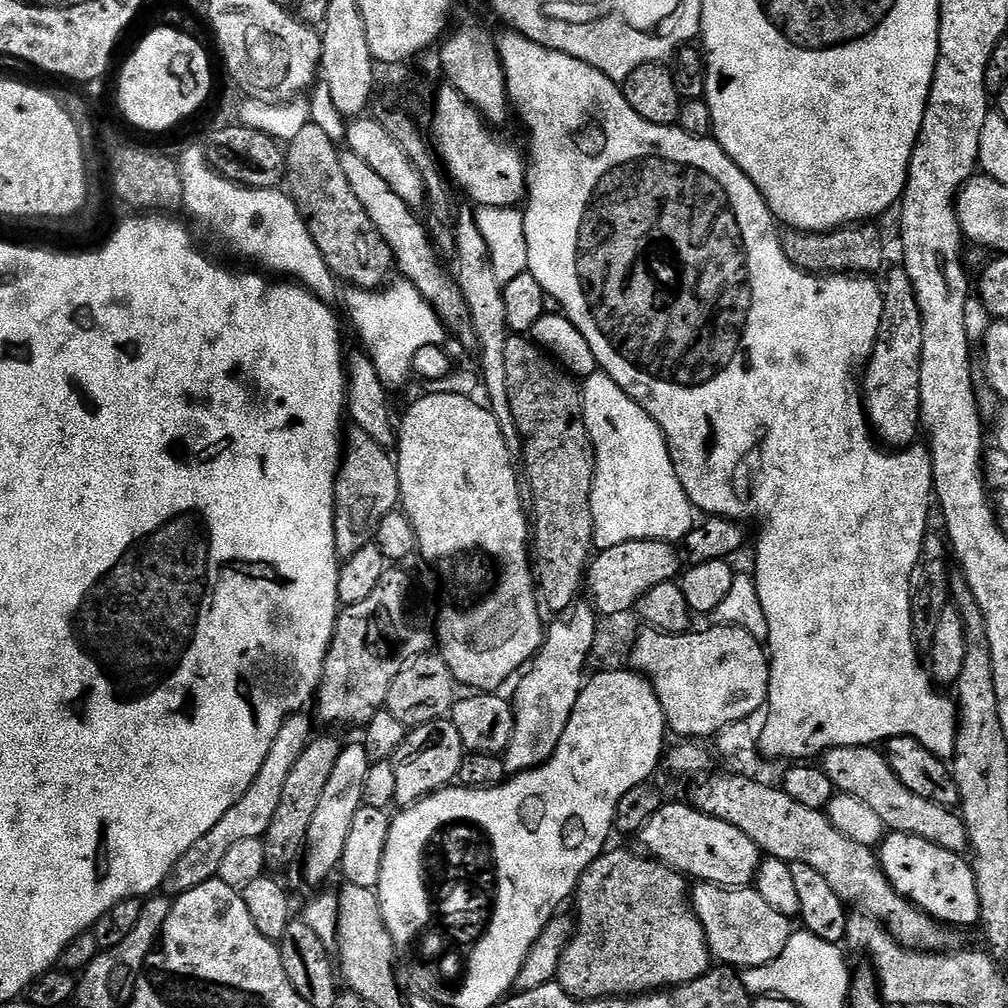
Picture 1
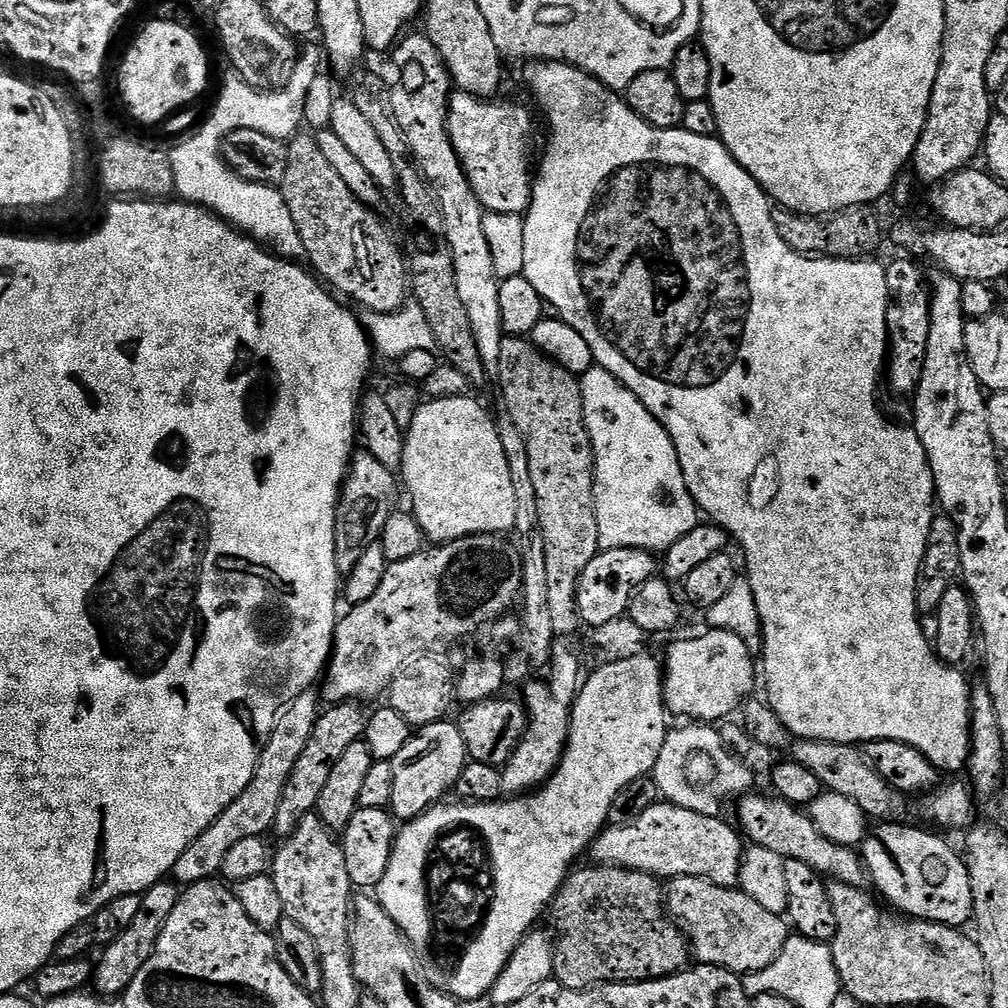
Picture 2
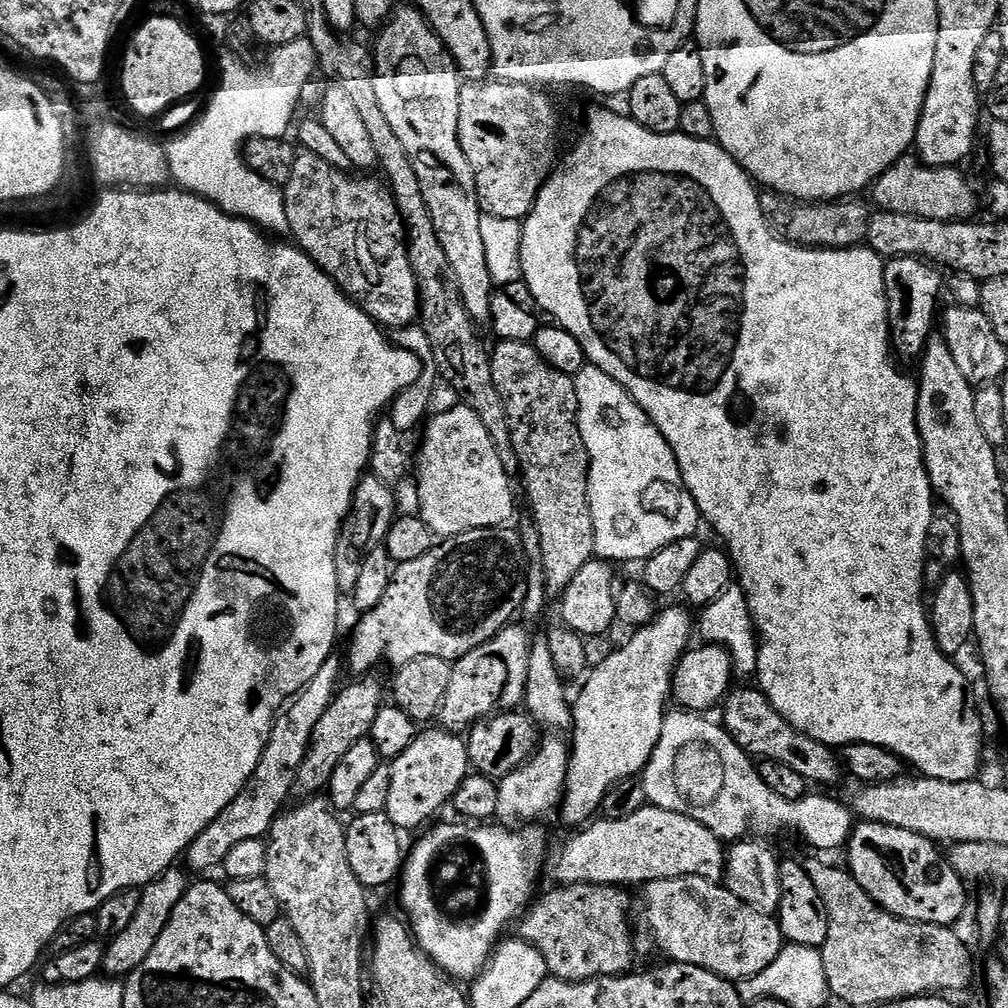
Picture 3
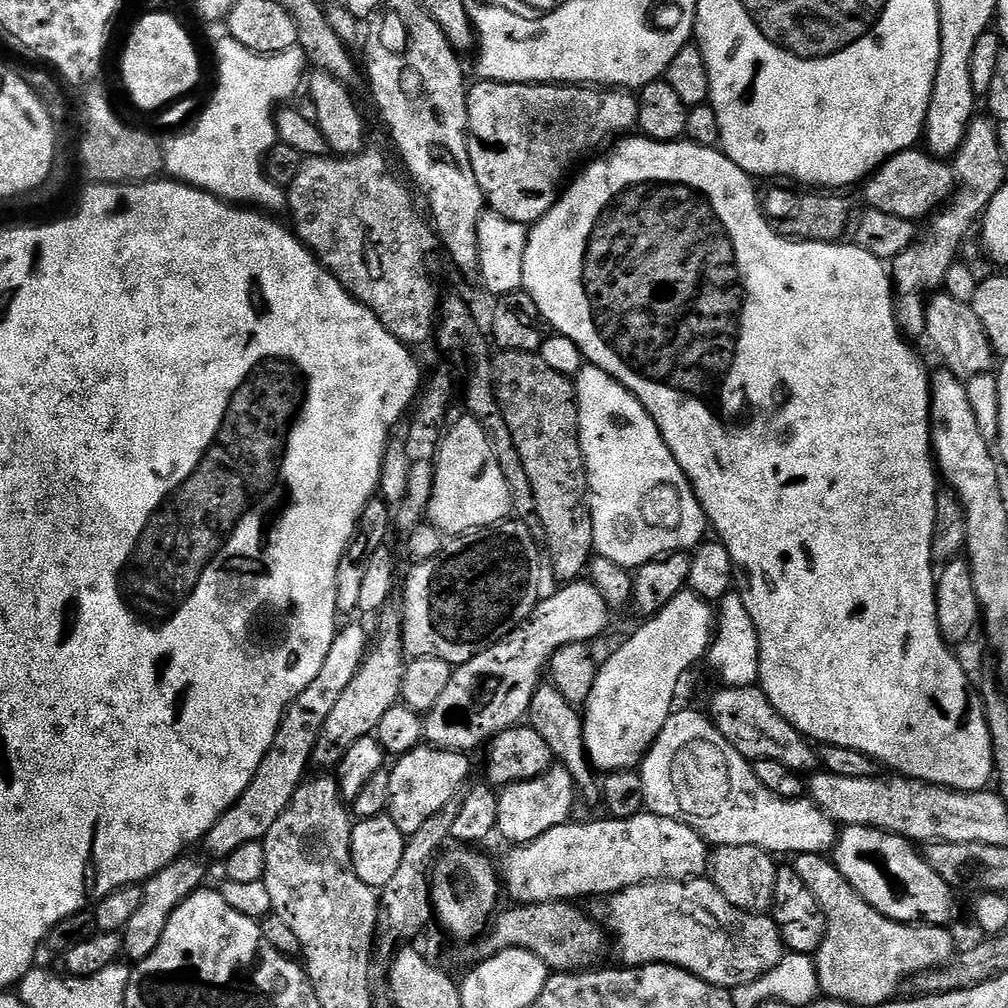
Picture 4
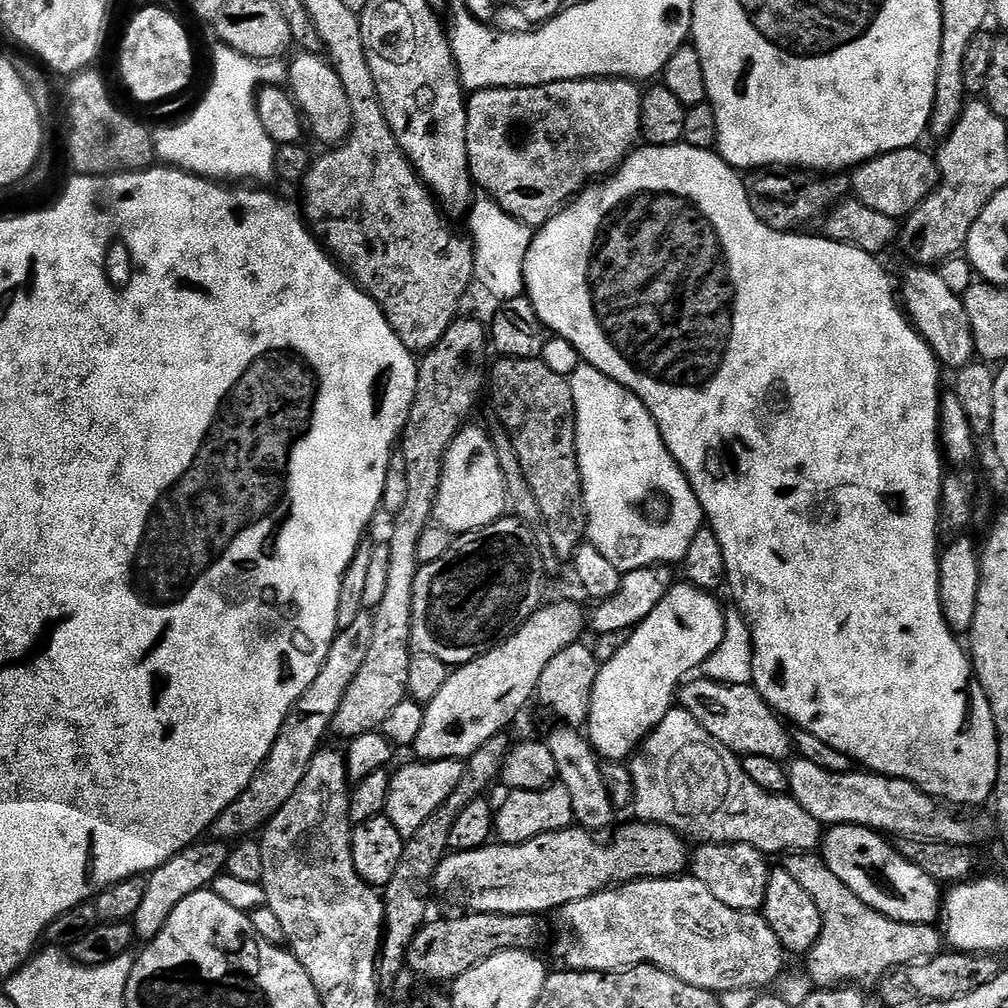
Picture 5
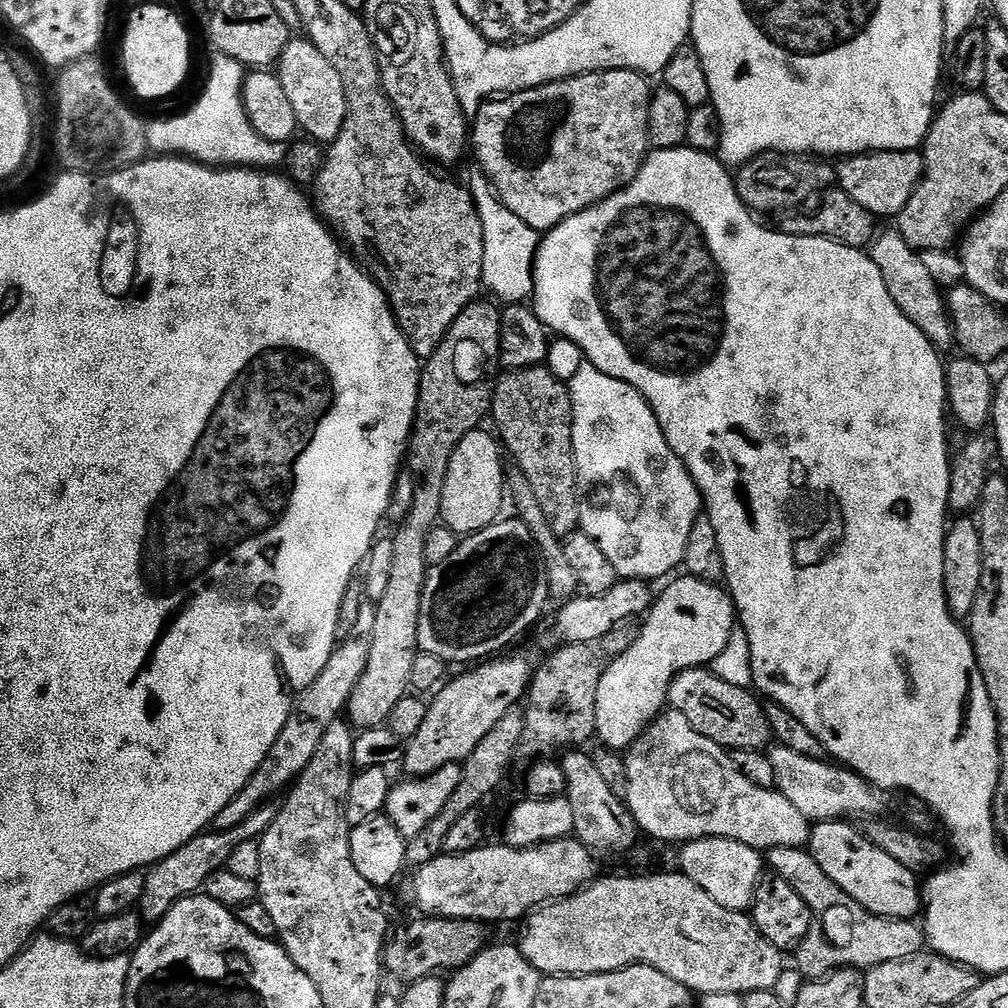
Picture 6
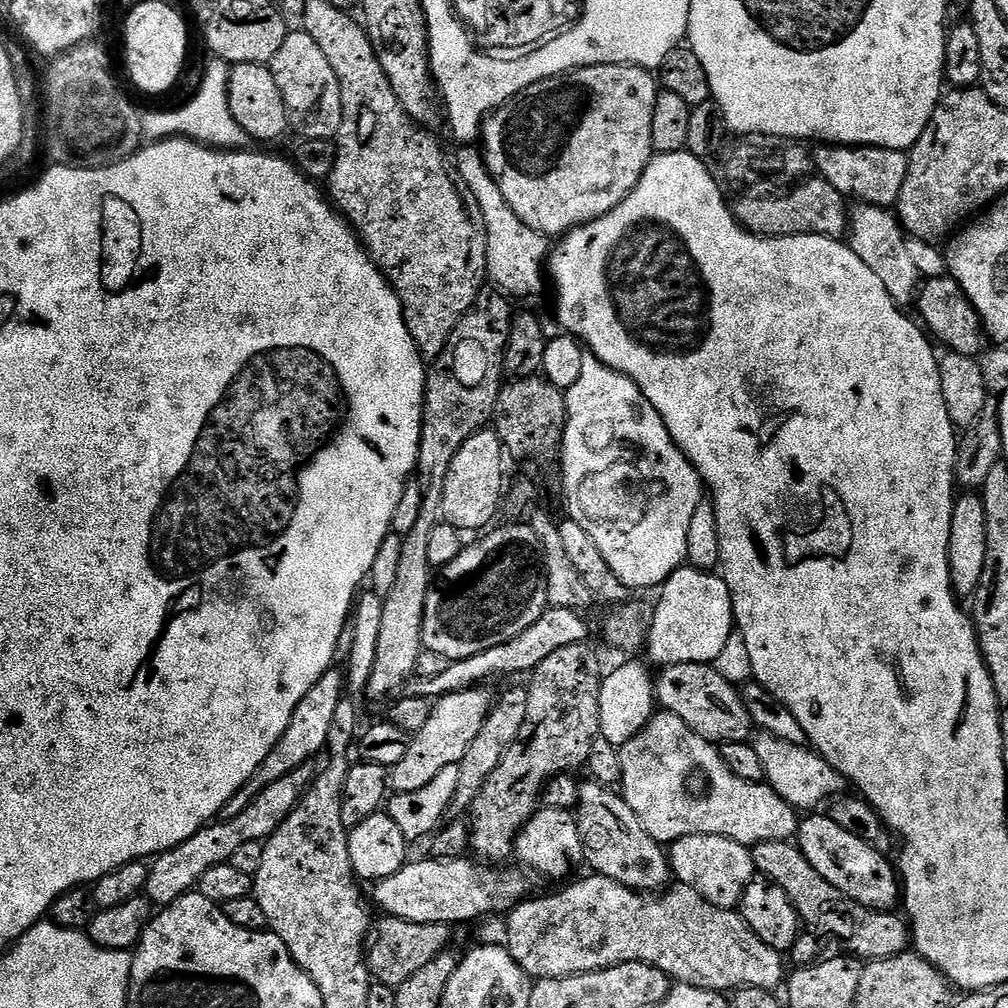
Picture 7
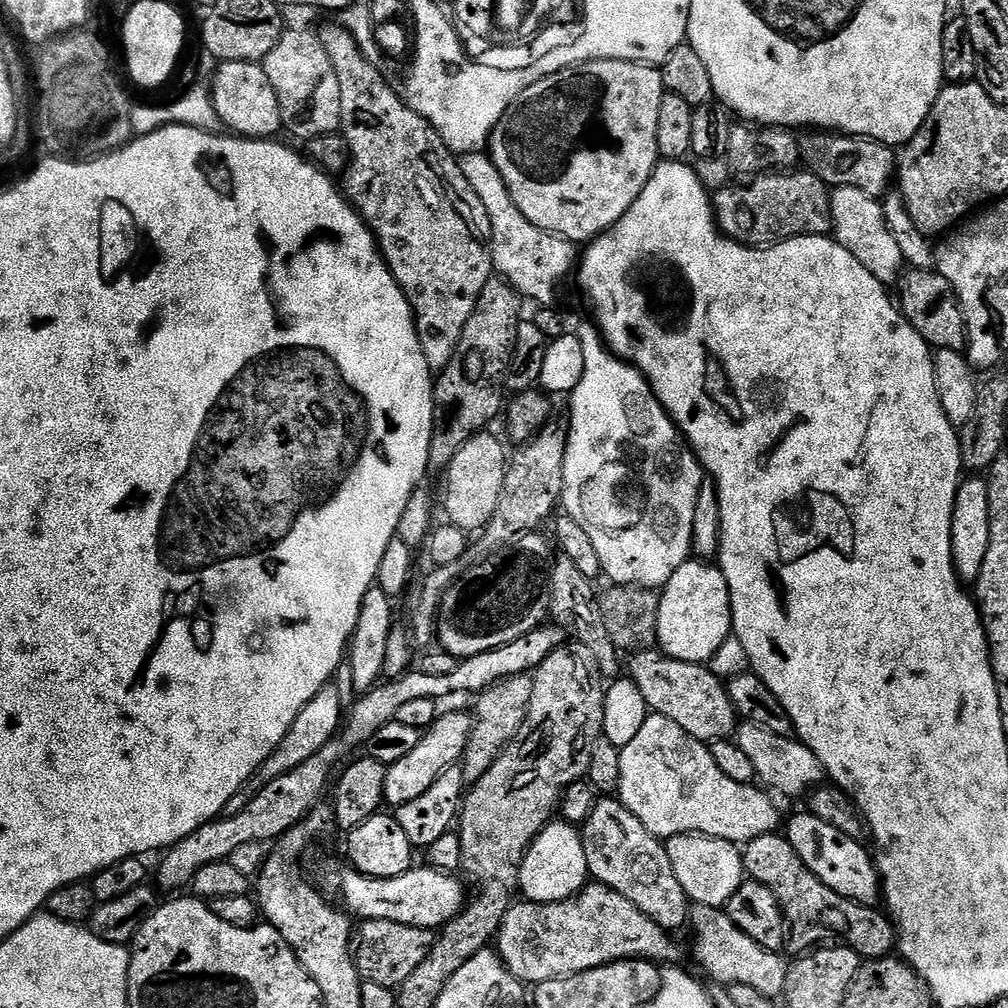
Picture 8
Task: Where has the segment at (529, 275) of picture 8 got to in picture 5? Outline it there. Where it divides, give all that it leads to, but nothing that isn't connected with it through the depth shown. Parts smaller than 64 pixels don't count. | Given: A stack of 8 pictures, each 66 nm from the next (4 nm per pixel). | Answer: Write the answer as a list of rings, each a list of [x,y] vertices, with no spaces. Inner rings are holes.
[[[484,194],[473,199],[470,211],[467,213],[467,231],[472,241],[472,253],[474,254],[474,280],[481,284],[496,302],[513,300],[525,295],[524,263],[526,254],[532,245],[533,229],[523,224],[518,218],[514,218],[502,206],[498,206],[491,196]]]

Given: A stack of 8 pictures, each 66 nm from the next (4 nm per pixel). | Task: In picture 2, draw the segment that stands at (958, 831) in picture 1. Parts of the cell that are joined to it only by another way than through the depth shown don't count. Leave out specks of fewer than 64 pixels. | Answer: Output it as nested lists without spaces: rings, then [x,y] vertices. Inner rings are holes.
[[[752,698],[743,705],[744,720],[752,731],[752,736],[764,748],[788,748],[793,744],[791,759],[797,760],[810,774],[818,774],[818,782],[821,789],[842,794],[842,798],[850,798],[864,815],[875,818],[880,822],[900,822],[905,819],[904,800],[905,793],[898,792],[885,780],[878,778],[874,770],[866,762],[859,747],[838,742],[822,742],[821,740],[796,740],[789,736],[780,726],[780,719],[774,714],[774,710],[768,707],[763,699]]]

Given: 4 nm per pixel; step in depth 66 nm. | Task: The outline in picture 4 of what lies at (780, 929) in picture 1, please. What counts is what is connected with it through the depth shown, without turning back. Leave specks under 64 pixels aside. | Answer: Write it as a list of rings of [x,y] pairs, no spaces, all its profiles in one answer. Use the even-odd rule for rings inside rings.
[[[693,878],[691,880],[654,880],[647,884],[639,884],[638,886],[630,886],[626,890],[622,890],[621,892],[614,892],[611,896],[607,897],[606,904],[608,904],[608,928],[607,931],[610,933],[612,931],[612,936],[616,939],[616,952],[620,955],[619,963],[624,966],[643,966],[645,964],[673,964],[674,966],[678,966],[682,970],[686,970],[690,974],[694,974],[698,978],[702,978],[706,982],[710,982],[714,986],[718,986],[719,988],[726,989],[734,989],[738,986],[746,986],[750,982],[754,982],[758,978],[762,978],[762,974],[766,974],[770,970],[774,970],[774,966],[778,966],[778,962],[780,959],[784,957],[786,954],[786,949],[784,943],[782,942],[782,938],[780,937],[780,931],[778,930],[778,926],[772,920],[771,915],[768,914],[757,914],[754,912],[743,912],[738,906],[734,906],[730,902],[726,902],[726,898],[722,898],[722,894],[717,890],[715,884],[712,883],[711,879],[708,878]]]

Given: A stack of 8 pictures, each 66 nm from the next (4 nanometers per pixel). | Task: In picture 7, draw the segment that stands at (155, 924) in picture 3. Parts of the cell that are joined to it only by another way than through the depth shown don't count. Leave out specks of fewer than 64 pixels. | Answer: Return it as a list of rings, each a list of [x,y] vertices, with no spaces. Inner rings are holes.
[[[303,764],[301,768],[286,774],[286,778],[278,778],[278,782],[266,786],[266,790],[262,790],[262,794],[258,794],[254,803],[246,806],[246,810],[242,810],[238,818],[208,824],[202,830],[198,830],[198,834],[186,838],[186,842],[160,853],[151,861],[143,895],[156,906],[172,904],[186,893],[193,891],[199,885],[202,874],[210,870],[210,866],[229,863],[234,858],[234,853],[241,848],[242,842],[265,841],[299,806],[300,800],[307,794],[308,787],[312,784],[313,775],[313,765]]]

